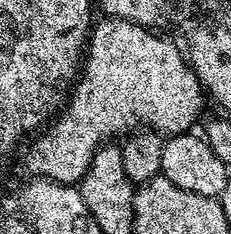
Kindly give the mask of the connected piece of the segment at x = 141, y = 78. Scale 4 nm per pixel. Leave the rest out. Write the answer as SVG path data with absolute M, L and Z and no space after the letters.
M125 19L101 20L91 28L86 58L66 106L43 133L27 144L24 163L29 176L76 185L96 151L115 140L115 135L127 136L130 129L151 129L165 136L182 135L195 128L192 126L196 118L204 111L206 92L175 42L172 44L160 36L163 34Z

